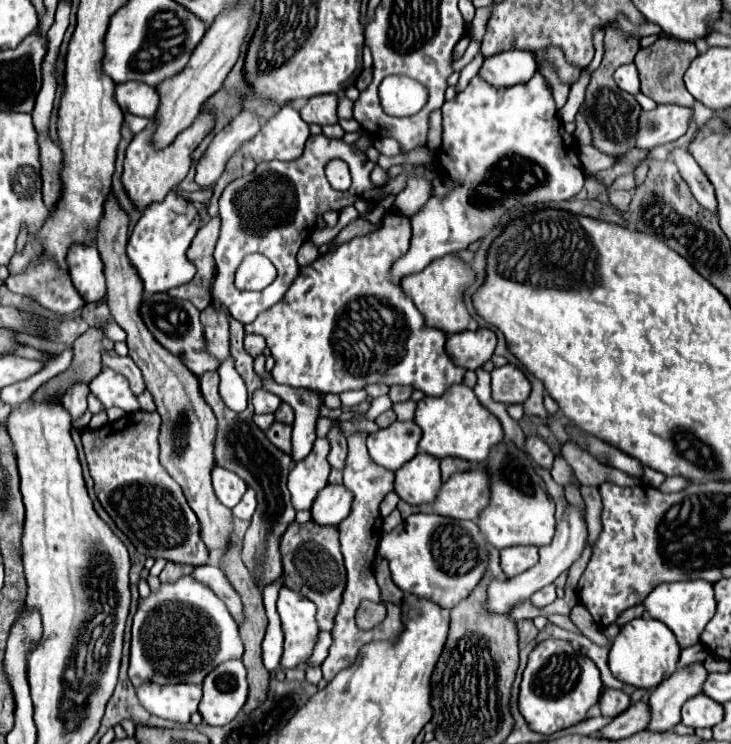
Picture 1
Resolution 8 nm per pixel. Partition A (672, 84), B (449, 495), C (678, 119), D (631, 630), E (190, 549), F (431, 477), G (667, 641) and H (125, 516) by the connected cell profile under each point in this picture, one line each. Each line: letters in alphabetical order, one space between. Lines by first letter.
A
B
C
D G
E H
F

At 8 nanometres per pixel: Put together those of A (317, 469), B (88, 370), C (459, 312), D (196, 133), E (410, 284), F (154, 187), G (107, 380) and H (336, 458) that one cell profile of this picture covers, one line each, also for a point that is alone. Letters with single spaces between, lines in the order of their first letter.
A
B
C E
D F
G
H

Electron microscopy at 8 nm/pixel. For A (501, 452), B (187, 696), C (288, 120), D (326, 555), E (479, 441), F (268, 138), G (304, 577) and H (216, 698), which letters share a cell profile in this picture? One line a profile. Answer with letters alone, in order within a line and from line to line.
A
B
C F
D G
E
H

